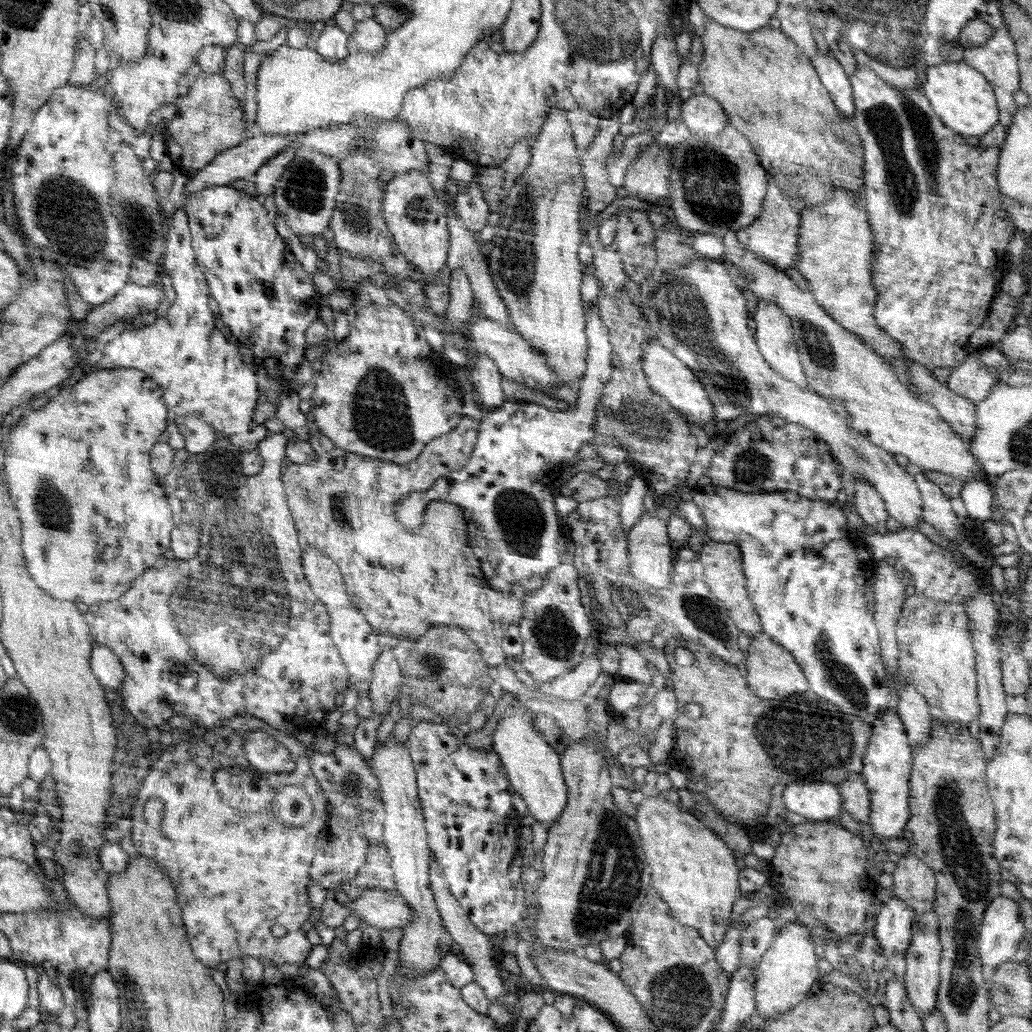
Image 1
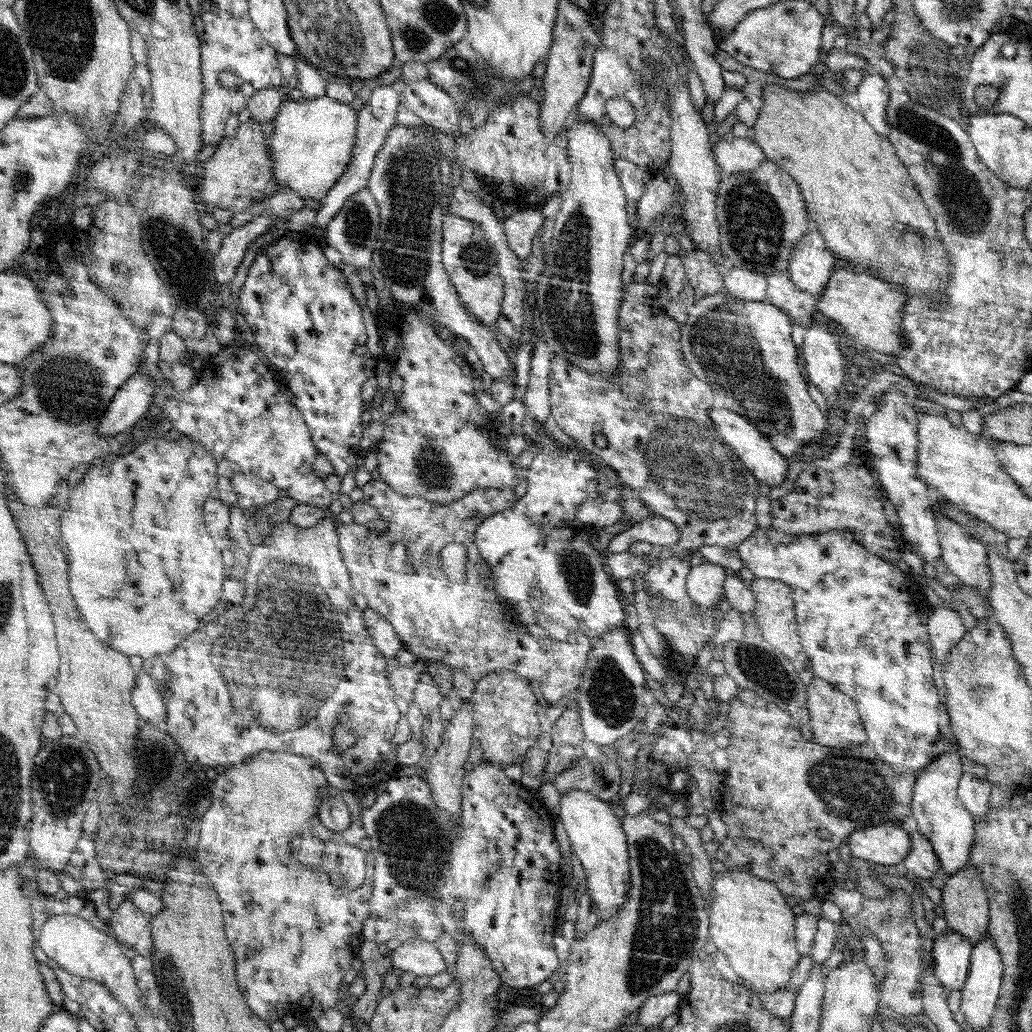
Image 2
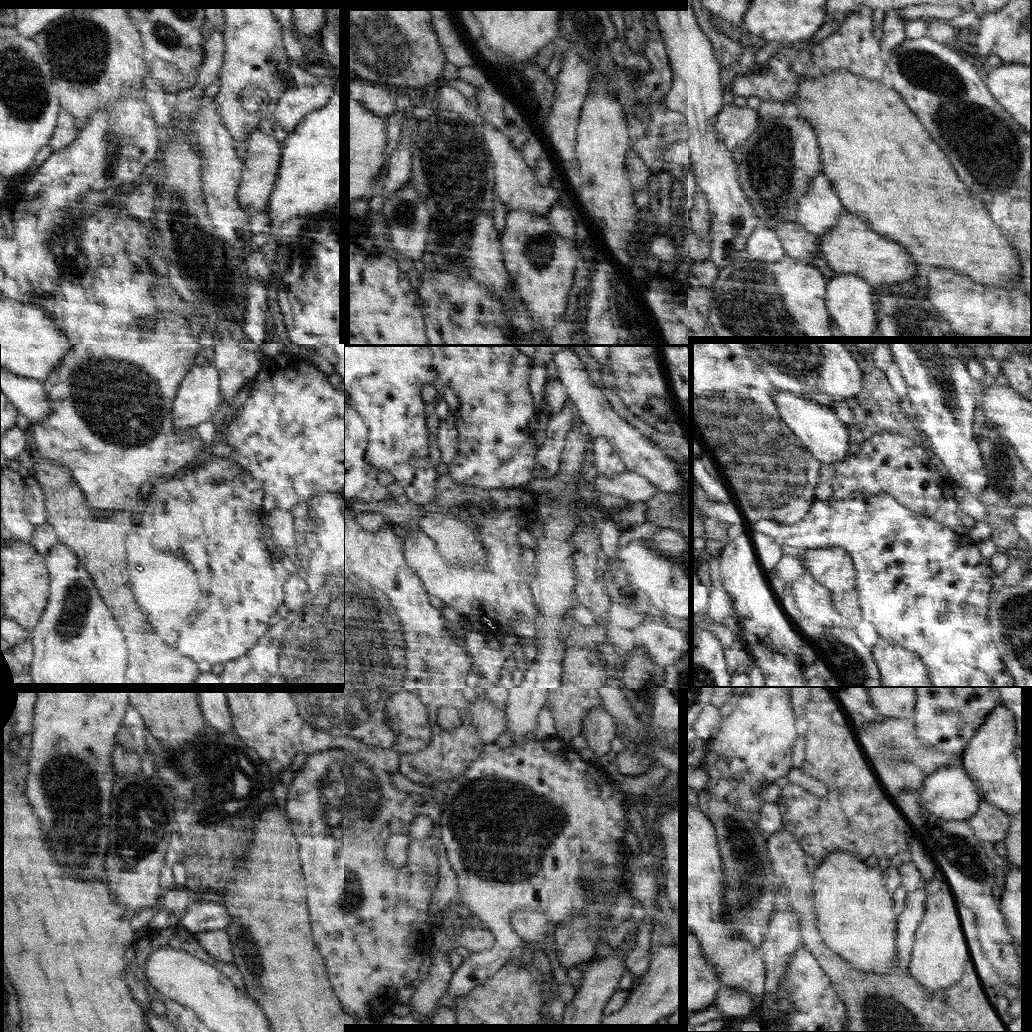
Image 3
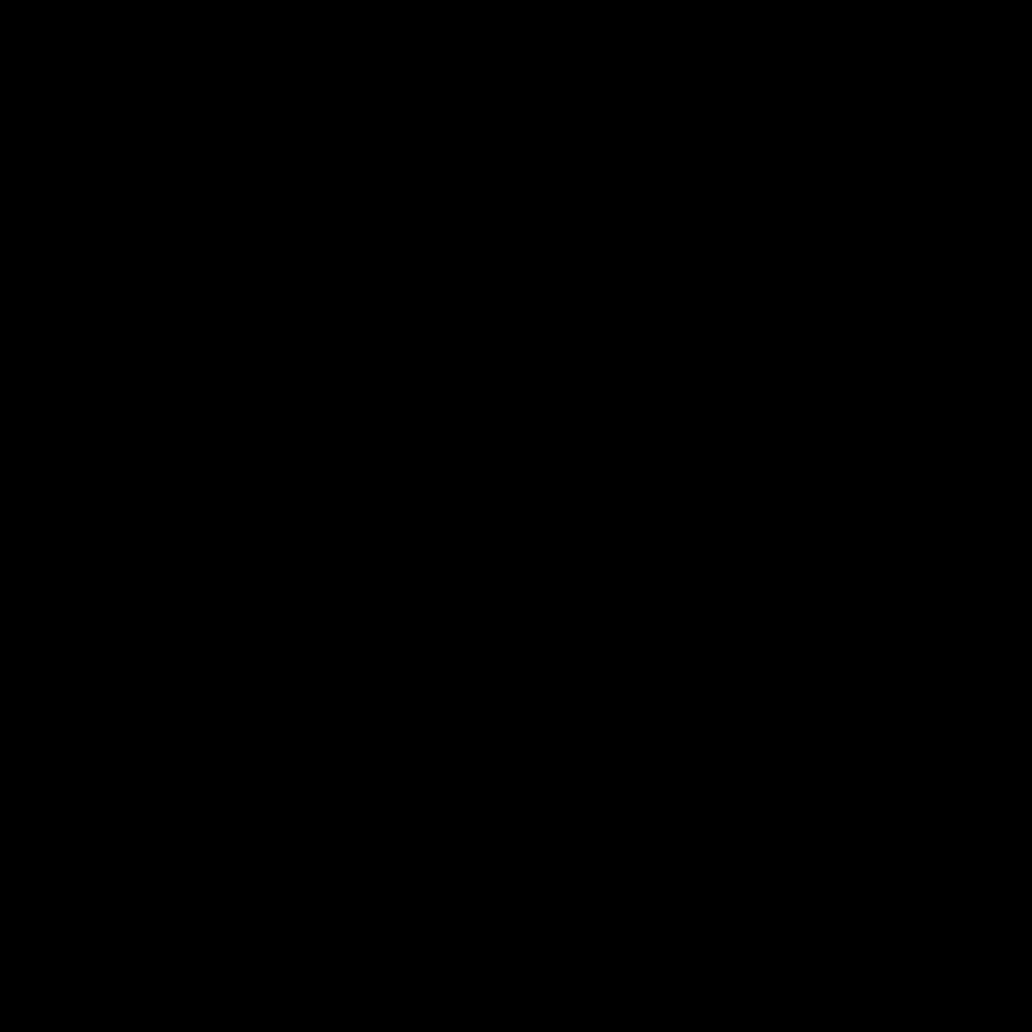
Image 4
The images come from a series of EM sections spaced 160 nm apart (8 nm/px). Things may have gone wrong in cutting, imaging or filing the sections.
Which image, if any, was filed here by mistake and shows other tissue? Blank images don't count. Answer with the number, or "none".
none

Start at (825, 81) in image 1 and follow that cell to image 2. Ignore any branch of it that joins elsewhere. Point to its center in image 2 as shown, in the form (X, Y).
(873, 93)

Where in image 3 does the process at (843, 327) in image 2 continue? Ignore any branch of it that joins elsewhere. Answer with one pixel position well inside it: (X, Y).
(851, 247)

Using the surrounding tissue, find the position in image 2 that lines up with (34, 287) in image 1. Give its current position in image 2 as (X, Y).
(82, 340)

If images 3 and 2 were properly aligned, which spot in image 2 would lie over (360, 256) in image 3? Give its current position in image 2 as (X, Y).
(311, 246)

